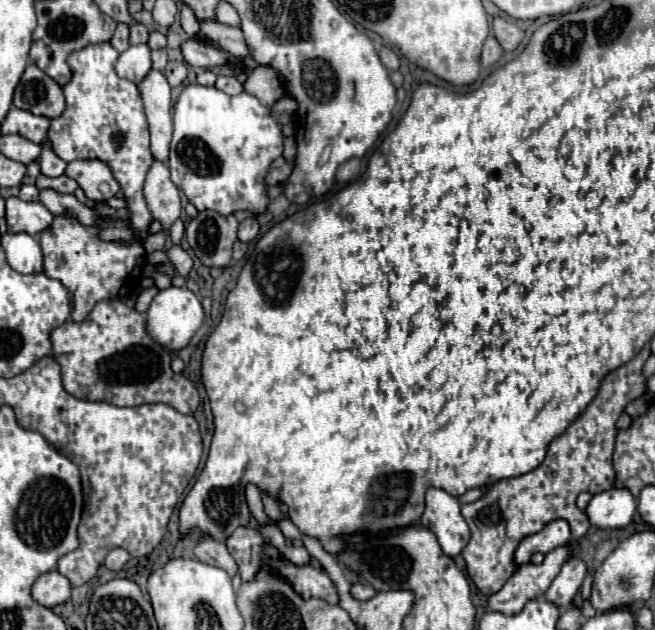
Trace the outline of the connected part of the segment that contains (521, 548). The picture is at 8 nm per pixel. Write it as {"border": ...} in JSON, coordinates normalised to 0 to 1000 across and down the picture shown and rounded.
{"border":[[[846,824],[840,827],[827,843],[815,846],[815,849],[806,849],[794,865],[791,865],[791,875],[788,875],[788,894],[791,897],[800,897],[809,890],[809,881],[824,875],[824,878],[840,878],[846,875],[849,868],[858,868],[858,865],[867,865],[873,856],[873,846],[870,846],[870,833],[864,824]]]}

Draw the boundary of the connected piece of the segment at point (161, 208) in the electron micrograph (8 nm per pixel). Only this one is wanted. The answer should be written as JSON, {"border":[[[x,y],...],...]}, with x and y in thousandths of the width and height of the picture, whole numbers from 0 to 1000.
{"border":[[[235,252],[235,259],[229,262],[220,287],[220,316],[232,344],[244,351],[247,370],[253,370],[278,338],[275,303],[272,297],[266,297],[253,259]]]}

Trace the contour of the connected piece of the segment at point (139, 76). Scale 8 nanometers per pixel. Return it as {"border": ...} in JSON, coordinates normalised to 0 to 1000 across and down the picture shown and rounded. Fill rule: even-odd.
{"border":[[[198,71],[192,81],[183,84],[174,110],[183,122],[198,125],[202,132],[211,135],[223,122],[223,116],[232,110],[229,75],[226,71]]]}

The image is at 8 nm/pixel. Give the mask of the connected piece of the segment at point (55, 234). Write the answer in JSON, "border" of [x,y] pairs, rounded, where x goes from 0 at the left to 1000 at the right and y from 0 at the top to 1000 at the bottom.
{"border":[[[82,341],[82,351],[70,367],[61,370],[61,392],[67,402],[67,433],[79,443],[89,443],[98,449],[98,456],[107,462],[110,471],[110,510],[128,510],[131,500],[144,490],[144,484],[156,475],[192,475],[202,468],[214,446],[214,433],[223,417],[220,392],[211,379],[202,379],[198,386],[189,383],[156,383],[147,360],[125,357],[113,341]]]}

